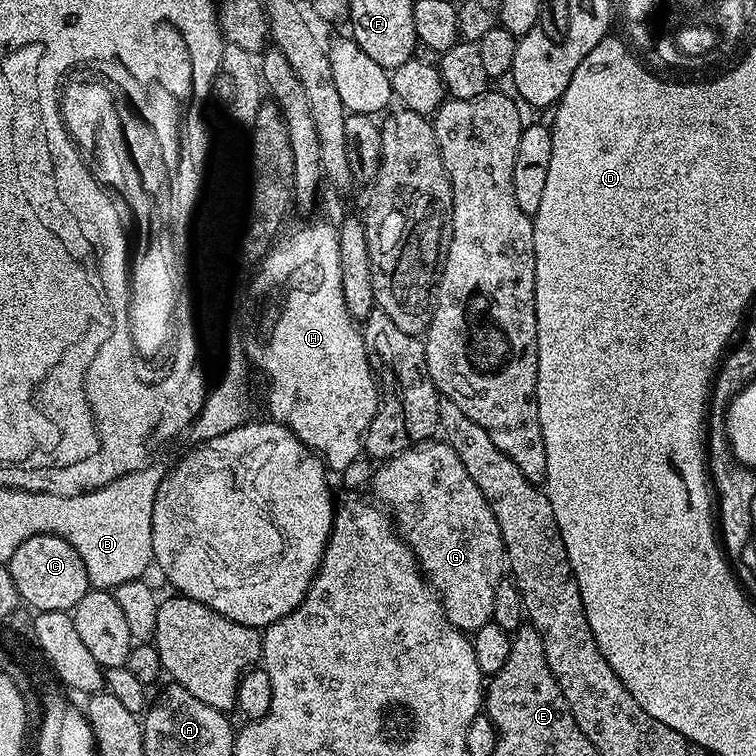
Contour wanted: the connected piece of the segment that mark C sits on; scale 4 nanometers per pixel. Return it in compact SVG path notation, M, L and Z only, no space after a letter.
M38 534L26 538L26 542L22 542L18 550L14 550L7 566L10 578L14 578L14 586L18 586L21 601L36 612L69 611L75 608L78 601L90 590L86 566L82 566L78 550L74 550L70 542L57 536Z

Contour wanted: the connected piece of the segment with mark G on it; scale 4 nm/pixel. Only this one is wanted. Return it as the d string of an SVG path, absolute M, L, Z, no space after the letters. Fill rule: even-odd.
M446 442L436 443L417 444L385 459L372 476L371 495L390 513L404 543L416 556L421 573L440 597L444 617L461 632L472 634L492 619L494 590L498 590L498 582L506 572L504 539L482 490L478 490L474 478L466 474L462 458L458 458Z

